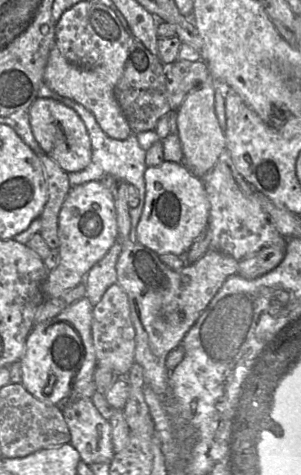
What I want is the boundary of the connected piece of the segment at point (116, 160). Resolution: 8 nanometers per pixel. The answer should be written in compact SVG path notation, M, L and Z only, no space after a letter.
M61 96L61 103L74 109L83 120L88 131L92 157L90 163L82 170L68 173L69 183L71 187L80 185L92 180L99 180L103 175L110 174L115 179L121 178L127 183L134 185L139 193L139 203L137 207L129 208L130 215L130 234L131 241L136 242L136 227L140 220L145 200L145 180L144 173L147 168L145 163L146 150L144 150L135 133L131 133L126 139L118 140L109 137L98 124L94 114L78 102Z

